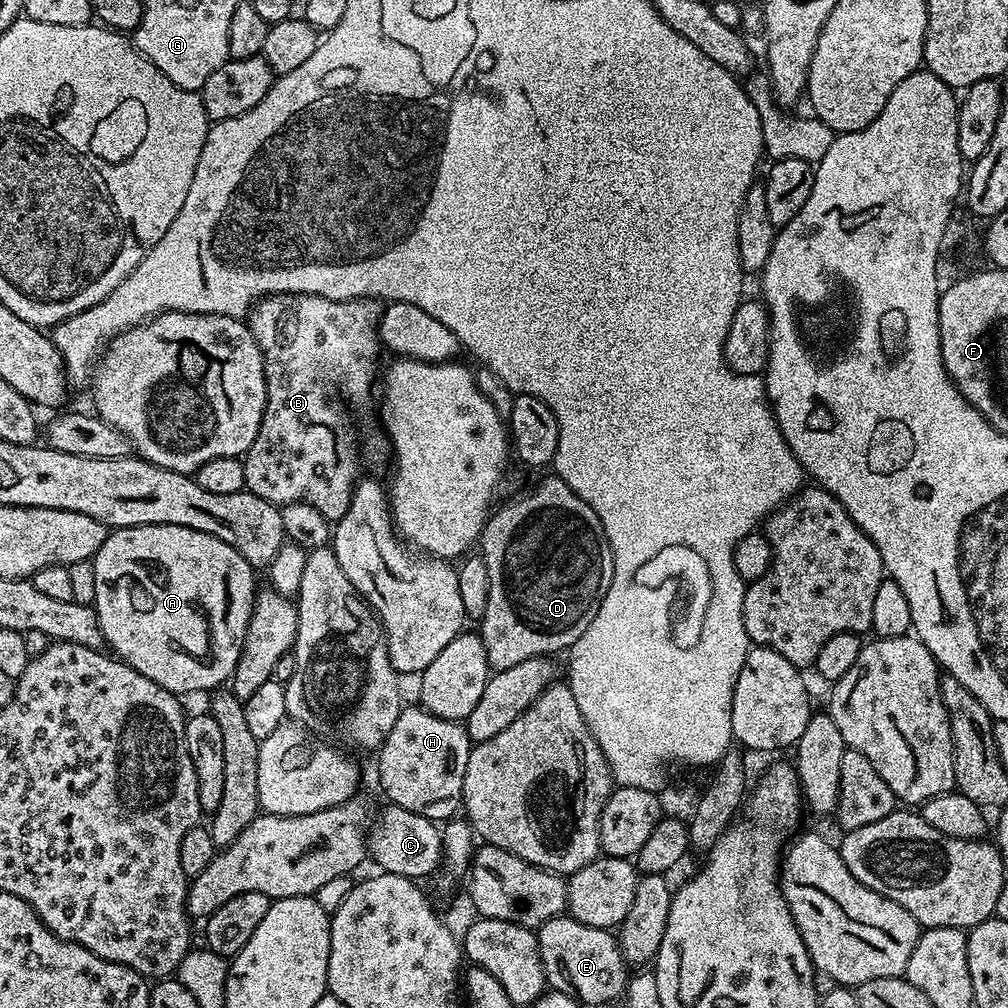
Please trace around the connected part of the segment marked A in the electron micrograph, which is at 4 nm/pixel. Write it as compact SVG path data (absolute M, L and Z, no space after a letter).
M147 524L137 528L117 528L109 531L106 542L102 542L102 546L96 551L90 563L94 570L94 598L96 599L94 607L100 623L100 632L104 636L107 647L109 649L112 647L111 651L119 659L134 670L138 670L138 674L150 678L150 682L162 686L173 694L208 691L211 693L231 681L234 670L238 666L238 658L242 654L242 646L246 638L245 628L250 626L252 607L258 591L257 573L247 564L246 558L238 556L233 548L228 548L226 542L213 540L210 534L202 534L202 530L190 530L186 526Z

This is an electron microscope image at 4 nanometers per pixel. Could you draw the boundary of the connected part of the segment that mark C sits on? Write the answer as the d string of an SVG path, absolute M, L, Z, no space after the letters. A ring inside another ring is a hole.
M389 803L388 808L380 812L380 817L371 821L368 830L368 856L384 872L389 872L392 878L420 878L416 876L431 877L440 867L442 854L442 838L437 821L422 818L422 814L414 814L410 810L402 810L402 806Z

